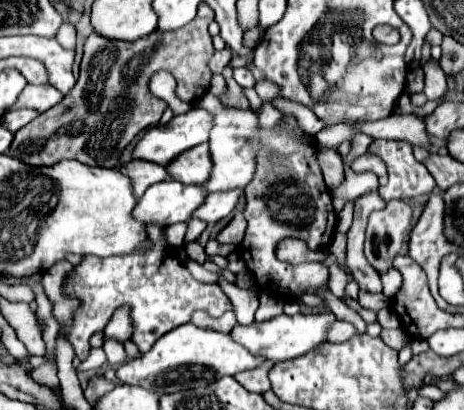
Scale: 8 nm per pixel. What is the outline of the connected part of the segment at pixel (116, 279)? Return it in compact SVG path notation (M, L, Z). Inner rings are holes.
M148 223L146 235L148 247L138 247L128 255L106 259L84 255L80 265L76 265L74 271L68 275L68 281L72 283L64 283L62 291L68 297L76 297L80 301L80 307L72 313L72 323L64 329L64 335L74 347L74 353L80 361L84 361L90 353L90 337L98 331L104 331L114 311L124 305L130 307L130 319L134 327L130 339L138 345L140 353L148 353L148 349L152 349L152 345L162 335L166 335L178 325L188 323L190 313L194 309L204 309L208 315L216 317L232 307L230 299L222 293L218 283L194 279L186 265L180 263L176 249L166 239L164 225ZM75 283L82 285L84 291L76 289Z

